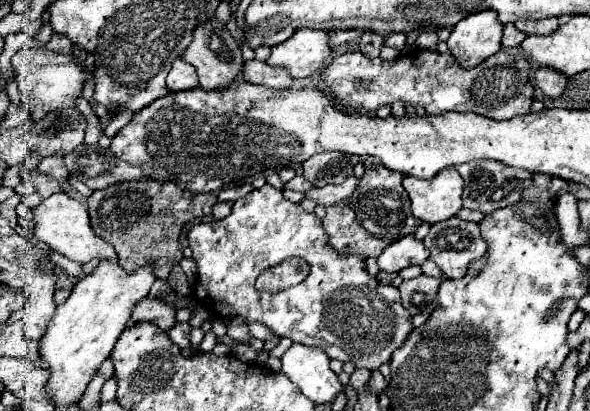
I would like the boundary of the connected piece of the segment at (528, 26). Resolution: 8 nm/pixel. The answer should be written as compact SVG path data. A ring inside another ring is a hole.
M548 17L544 21L516 21L516 29L520 29L526 35L548 35L558 29L558 19Z

